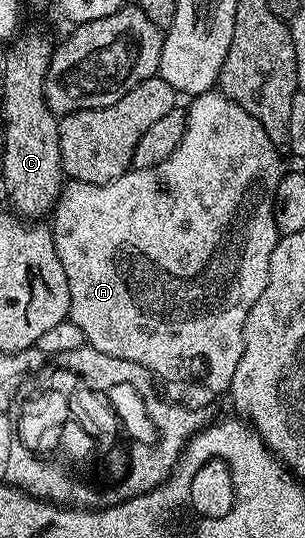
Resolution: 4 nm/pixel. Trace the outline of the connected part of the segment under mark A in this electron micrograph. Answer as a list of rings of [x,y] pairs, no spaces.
[[[219,89],[195,96],[189,103],[192,104],[186,107],[186,133],[178,149],[174,149],[174,153],[170,153],[170,157],[166,157],[162,165],[137,171],[130,169],[122,177],[109,183],[65,182],[60,199],[51,212],[50,226],[58,261],[62,261],[62,269],[70,285],[68,318],[74,325],[78,325],[78,329],[82,329],[85,344],[92,346],[99,353],[106,353],[113,361],[137,362],[160,381],[184,381],[189,373],[206,372],[206,378],[214,387],[220,387],[227,392],[234,381],[234,369],[238,369],[238,361],[242,357],[246,317],[250,309],[254,309],[254,301],[262,297],[262,289],[266,289],[270,257],[276,248],[278,232],[274,205],[282,174],[281,148],[274,141],[270,141],[266,129],[262,129],[262,125],[253,115],[246,113],[242,105],[226,97]]]

